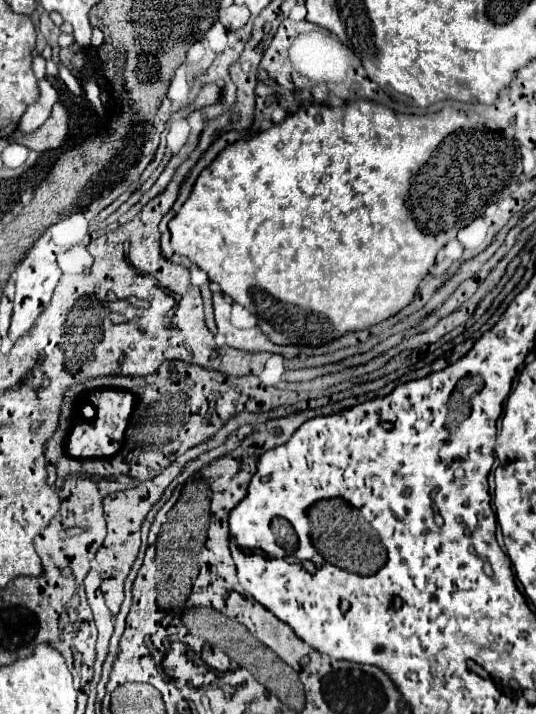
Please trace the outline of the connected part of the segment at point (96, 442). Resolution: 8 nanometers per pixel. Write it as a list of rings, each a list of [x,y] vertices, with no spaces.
[[[94,389],[94,391],[88,391],[86,395],[88,395],[88,401],[96,407],[96,415],[90,421],[78,419],[72,423],[72,429],[66,437],[64,449],[70,457],[80,457],[80,459],[110,457],[122,445],[124,429],[126,429],[130,411],[134,407],[134,395],[130,391],[116,391],[116,389],[114,391],[112,389]]]

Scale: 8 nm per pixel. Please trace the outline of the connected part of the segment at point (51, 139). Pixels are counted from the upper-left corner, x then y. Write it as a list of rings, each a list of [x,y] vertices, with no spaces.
[[[58,103],[58,105],[54,105],[48,121],[42,127],[38,127],[34,133],[28,133],[28,135],[24,135],[20,129],[16,129],[12,133],[12,141],[32,149],[30,151],[42,153],[42,151],[58,149],[62,145],[66,133],[68,133],[68,111]]]

